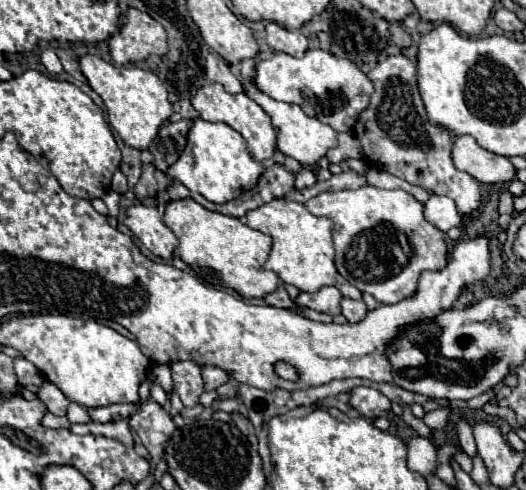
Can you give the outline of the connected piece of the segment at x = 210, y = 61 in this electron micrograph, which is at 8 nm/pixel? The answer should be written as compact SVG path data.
M210 52L208 58L206 58L206 76L208 76L210 82L222 84L230 94L238 94L242 90L240 80L230 72L224 58L216 52Z

